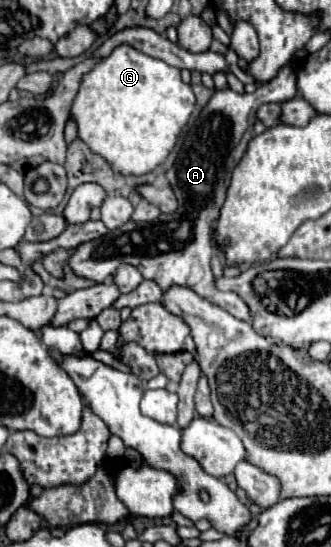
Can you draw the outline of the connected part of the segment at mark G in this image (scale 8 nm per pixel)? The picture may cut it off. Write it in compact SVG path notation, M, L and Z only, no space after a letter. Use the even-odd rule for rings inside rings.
M121 44L83 76L71 114L79 124L79 138L107 158L113 170L147 174L165 162L193 108L195 94L191 84L181 80L179 68Z

